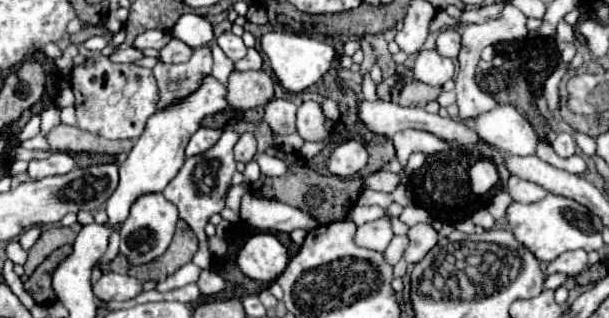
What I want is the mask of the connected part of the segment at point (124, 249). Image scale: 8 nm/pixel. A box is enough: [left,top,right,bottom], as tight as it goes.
[120,193,178,265]

